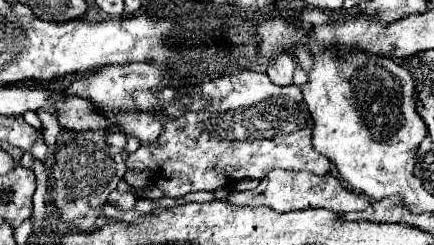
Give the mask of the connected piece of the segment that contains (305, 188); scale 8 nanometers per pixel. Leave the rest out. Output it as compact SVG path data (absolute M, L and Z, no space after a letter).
M273 170L269 176L261 180L261 184L251 192L229 192L223 200L229 206L269 206L277 212L295 212L303 208L327 208L333 212L357 212L365 210L371 200L367 200L363 194L349 192L337 176L333 174L309 174L309 172L287 172L287 170Z

